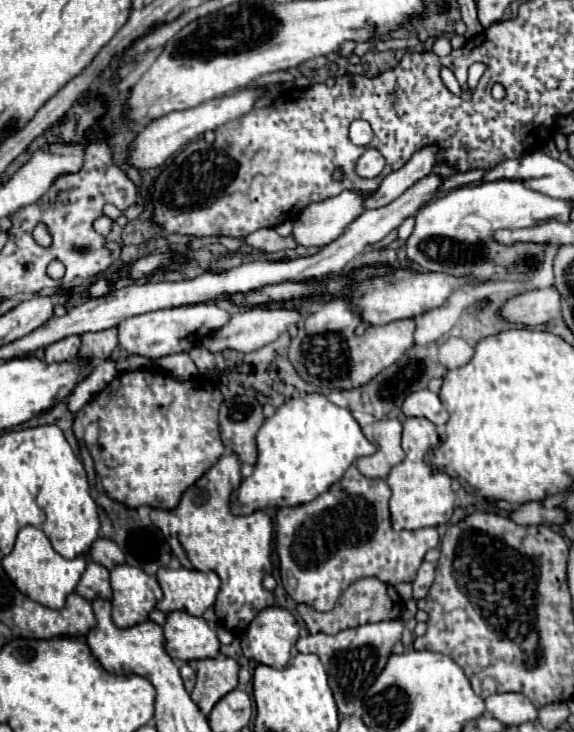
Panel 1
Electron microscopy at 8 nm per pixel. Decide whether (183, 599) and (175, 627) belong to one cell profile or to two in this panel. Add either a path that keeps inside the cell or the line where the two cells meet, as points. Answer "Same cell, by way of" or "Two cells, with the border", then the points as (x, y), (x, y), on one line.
Two cells, with the border (167, 614), (179, 610), (186, 611), (187, 613), (190, 613), (191, 615), (197, 617), (203, 616)

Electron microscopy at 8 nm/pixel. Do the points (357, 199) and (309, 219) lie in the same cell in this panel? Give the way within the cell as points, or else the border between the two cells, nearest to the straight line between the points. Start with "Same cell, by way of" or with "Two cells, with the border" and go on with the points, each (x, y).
Same cell, by way of (333, 208)

